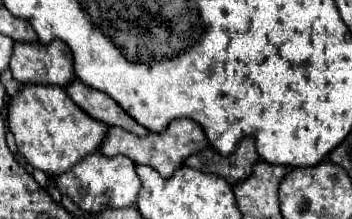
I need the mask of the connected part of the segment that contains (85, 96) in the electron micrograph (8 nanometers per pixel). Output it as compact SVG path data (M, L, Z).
M76 81L72 85L66 87L66 93L70 95L70 99L80 107L84 109L92 119L98 119L106 125L118 125L130 133L136 133L140 137L146 137L148 131L138 125L112 97L108 97L106 93L102 91L96 91L96 89L90 89L88 85L84 85L82 81Z

